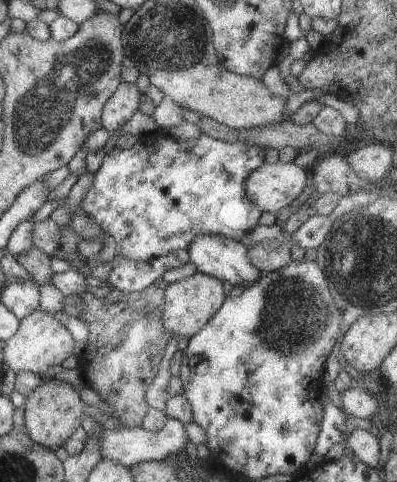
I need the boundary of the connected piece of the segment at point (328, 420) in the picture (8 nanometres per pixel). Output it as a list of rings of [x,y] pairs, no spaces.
[[[319,397],[322,405],[322,419],[320,419],[320,432],[314,447],[316,461],[324,462],[325,452],[346,439],[354,429],[368,430],[370,419],[359,419],[356,417],[344,417],[344,413],[332,404],[328,397]]]

